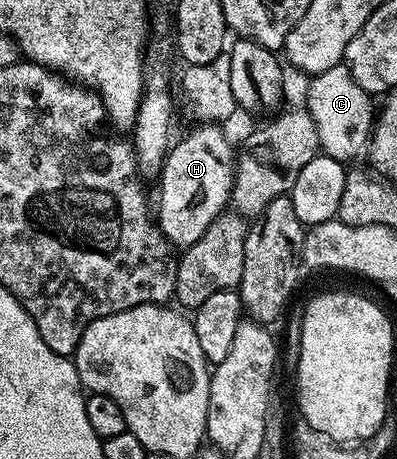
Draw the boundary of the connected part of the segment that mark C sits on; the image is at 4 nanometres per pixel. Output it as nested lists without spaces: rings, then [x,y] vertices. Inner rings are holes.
[[[343,63],[330,67],[329,71],[315,74],[309,81],[311,83],[304,105],[314,119],[321,152],[345,163],[351,162],[350,159],[359,154],[361,156],[371,138],[376,117],[371,94],[354,81],[348,66]]]

